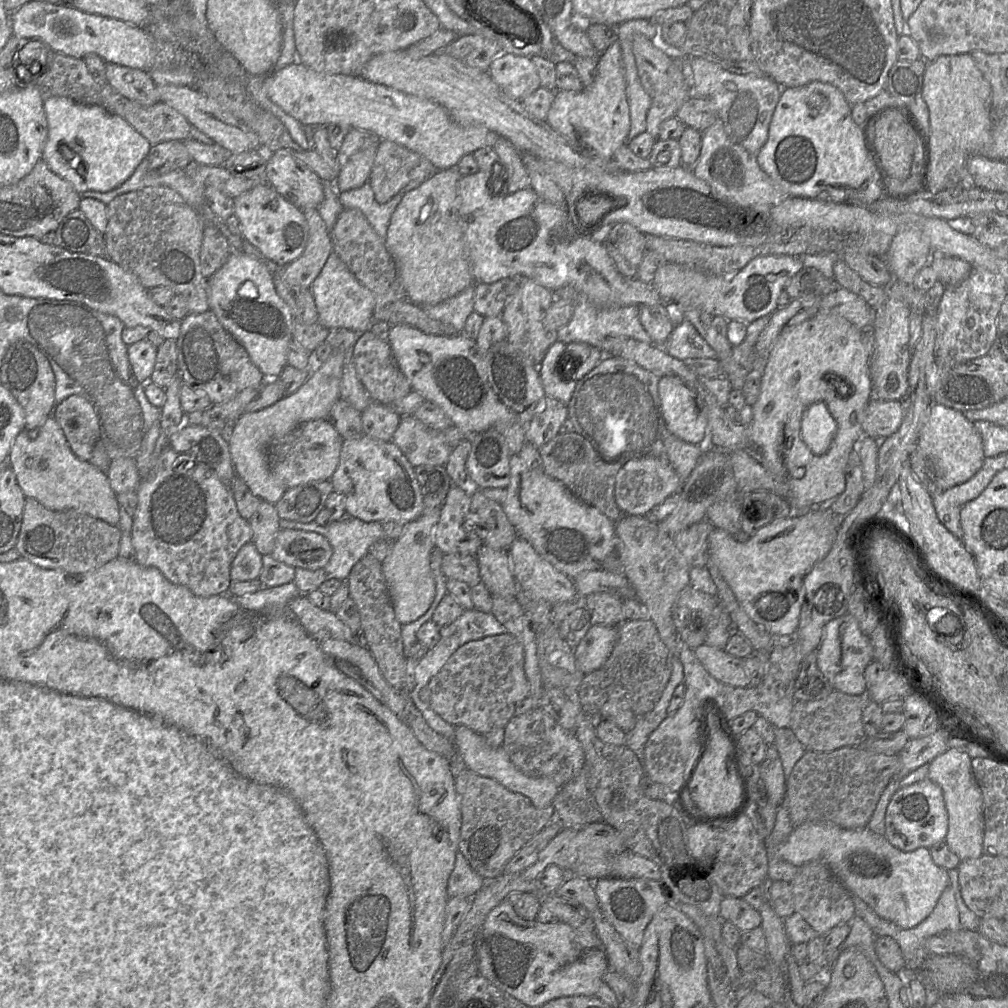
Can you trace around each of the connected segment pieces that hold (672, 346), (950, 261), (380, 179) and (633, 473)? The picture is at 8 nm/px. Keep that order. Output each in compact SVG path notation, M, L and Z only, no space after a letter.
M679 317L671 335L663 345L670 356L686 364L694 359L717 359L717 352L707 343L697 329L683 317Z
M938 250L932 251L929 265L936 272L939 282L946 286L955 286L961 283L968 277L973 267L963 259Z
M382 140L370 175L370 184L378 203L391 200L412 180L426 181L438 169L424 156L406 147Z
M645 457L626 463L618 472L614 495L618 507L627 515L646 516L667 497L676 494L683 482L670 465L660 457Z

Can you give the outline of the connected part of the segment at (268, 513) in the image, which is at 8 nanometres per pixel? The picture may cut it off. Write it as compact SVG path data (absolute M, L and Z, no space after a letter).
M261 500L249 520L253 530L252 542L262 556L271 555L280 530L280 518L274 504Z

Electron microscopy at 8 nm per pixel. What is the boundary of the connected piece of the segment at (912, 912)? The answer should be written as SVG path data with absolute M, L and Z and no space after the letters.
M806 822L793 828L787 840L778 848L778 854L799 868L810 861L823 862L854 897L864 900L882 918L905 929L924 921L934 910L942 893L950 887L948 871L934 863L929 848L901 851L891 845L884 835L876 834L868 827L849 830L830 823Z

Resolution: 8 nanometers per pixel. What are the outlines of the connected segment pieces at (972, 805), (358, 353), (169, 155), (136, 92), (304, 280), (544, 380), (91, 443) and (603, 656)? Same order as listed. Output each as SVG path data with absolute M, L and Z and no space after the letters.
M955 748L929 762L927 778L939 785L948 812L948 832L945 842L961 861L978 858L983 854L984 817L983 797L971 768L971 758Z
M370 331L364 332L352 348L352 362L357 376L373 402L389 406L412 391L411 385L399 369L391 346Z
M181 140L166 141L152 146L146 159L149 170L159 175L184 169L193 162Z
M106 63L108 83L124 97L141 105L160 102L159 92L149 72L115 63Z
M303 208L308 225L308 241L302 255L285 267L279 276L292 288L309 290L332 252L331 235L317 208Z
M555 341L539 365L539 374L545 395L567 406L575 390L576 382L562 373L561 360L565 353L566 344Z
M71 395L56 404L52 416L61 427L72 452L89 461L99 440L99 422L93 406L82 396Z
M593 624L574 650L579 669L588 674L599 669L611 654L618 626Z

